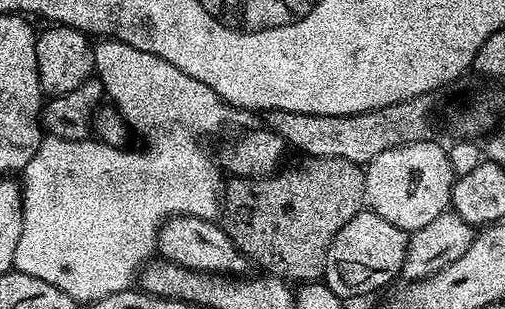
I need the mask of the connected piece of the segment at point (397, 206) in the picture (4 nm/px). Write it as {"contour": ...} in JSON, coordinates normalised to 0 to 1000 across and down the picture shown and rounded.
{"contour":[[[842,450],[828,463],[812,463],[804,476],[780,476],[772,489],[756,489],[721,547],[721,647],[727,673],[739,689],[756,696],[764,722],[780,722],[780,735],[814,748],[828,735],[844,735],[857,709],[867,709],[893,667],[895,592],[899,563],[891,540],[887,485],[875,466],[861,469],[855,450]]]}

